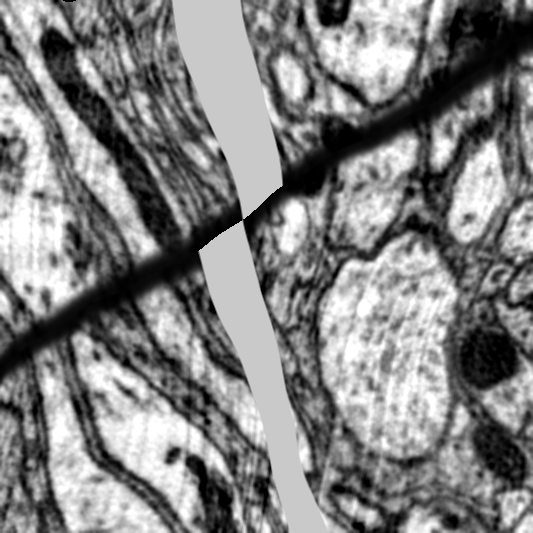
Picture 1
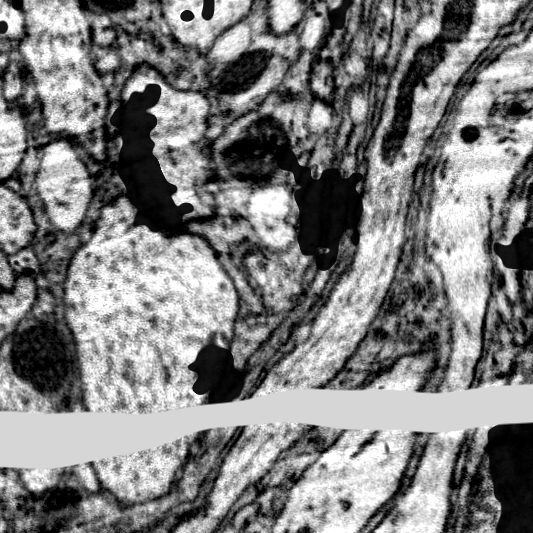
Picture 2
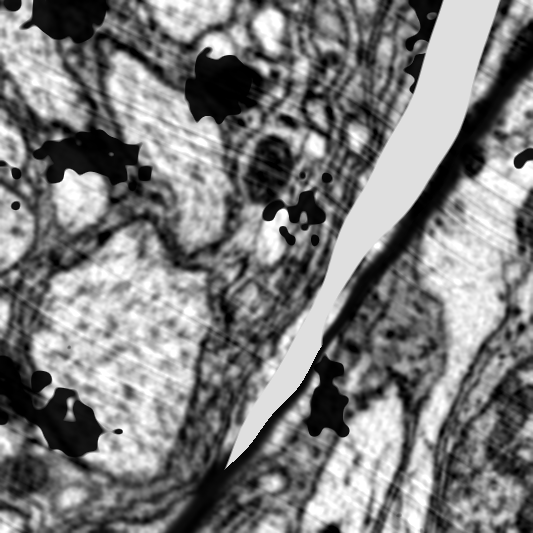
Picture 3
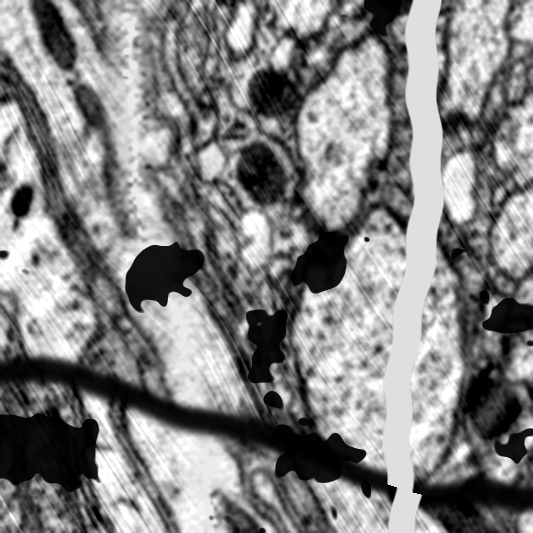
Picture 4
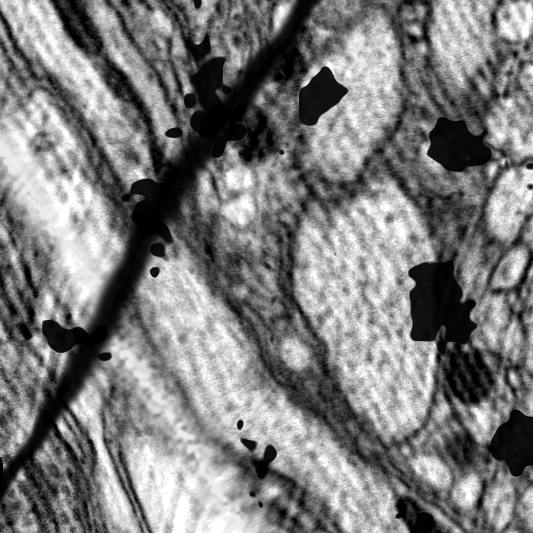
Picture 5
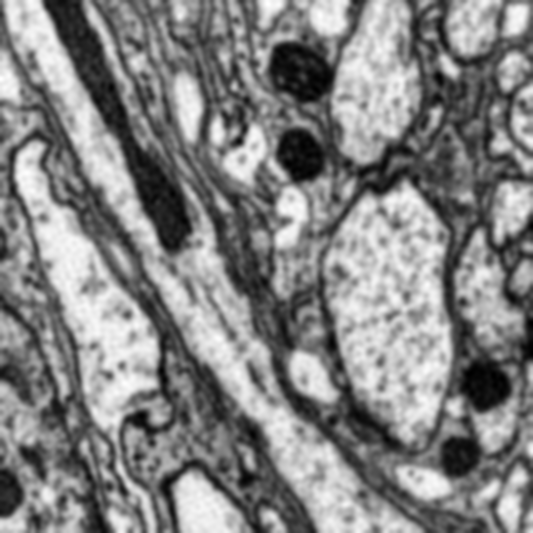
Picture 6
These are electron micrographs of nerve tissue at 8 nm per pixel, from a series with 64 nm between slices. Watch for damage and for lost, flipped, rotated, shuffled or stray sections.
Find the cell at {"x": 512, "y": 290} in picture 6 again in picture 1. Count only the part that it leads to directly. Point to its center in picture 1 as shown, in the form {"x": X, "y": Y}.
{"x": 529, "y": 280}

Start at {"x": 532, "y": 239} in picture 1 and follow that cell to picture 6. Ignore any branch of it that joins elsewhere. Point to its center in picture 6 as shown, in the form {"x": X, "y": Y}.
{"x": 514, "y": 199}

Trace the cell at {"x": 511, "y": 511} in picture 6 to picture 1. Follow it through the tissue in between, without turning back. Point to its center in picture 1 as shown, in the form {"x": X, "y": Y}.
{"x": 512, "y": 502}

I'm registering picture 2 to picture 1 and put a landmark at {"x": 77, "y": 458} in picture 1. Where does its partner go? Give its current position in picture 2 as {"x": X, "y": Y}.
{"x": 422, "y": 496}

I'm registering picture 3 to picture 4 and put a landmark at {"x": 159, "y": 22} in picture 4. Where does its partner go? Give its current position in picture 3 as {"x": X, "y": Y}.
{"x": 363, "y": 18}

